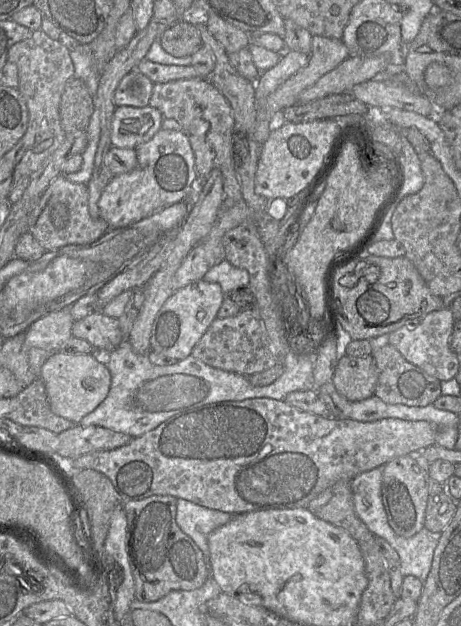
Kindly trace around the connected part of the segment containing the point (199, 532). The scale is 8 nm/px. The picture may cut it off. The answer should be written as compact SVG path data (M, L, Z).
M183 498L177 500L176 522L203 552L209 572L208 536L217 528L228 523L233 516L233 514L206 508Z

